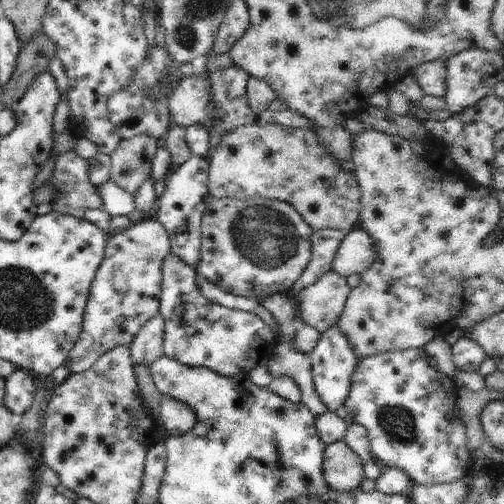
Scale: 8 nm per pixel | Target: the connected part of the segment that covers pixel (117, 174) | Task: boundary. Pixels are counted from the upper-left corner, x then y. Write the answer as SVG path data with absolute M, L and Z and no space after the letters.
M148 134L122 140L111 156L110 182L136 198L140 186L151 174L153 160L161 143Z

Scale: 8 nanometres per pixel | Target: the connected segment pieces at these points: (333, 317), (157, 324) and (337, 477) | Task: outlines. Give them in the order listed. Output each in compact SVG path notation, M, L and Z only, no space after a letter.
M328 271L320 280L296 294L297 318L302 324L324 334L336 326L350 292L352 288L348 286L346 277Z
M158 314L144 324L130 345L130 358L135 365L150 366L163 355L164 316Z
M344 439L326 446L322 472L326 484L336 492L357 492L364 480L362 459Z

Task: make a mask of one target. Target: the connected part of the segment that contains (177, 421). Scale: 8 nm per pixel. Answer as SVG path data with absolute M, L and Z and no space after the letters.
M162 396L160 402L160 419L162 419L163 430L168 437L179 437L190 432L198 418L194 410L190 410L183 402L178 402L170 396Z

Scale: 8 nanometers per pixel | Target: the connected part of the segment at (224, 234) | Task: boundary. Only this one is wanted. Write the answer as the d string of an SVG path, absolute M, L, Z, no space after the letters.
M266 197L216 199L204 212L201 224L202 250L197 274L224 292L262 302L276 293L288 293L311 259L314 231L289 202Z

